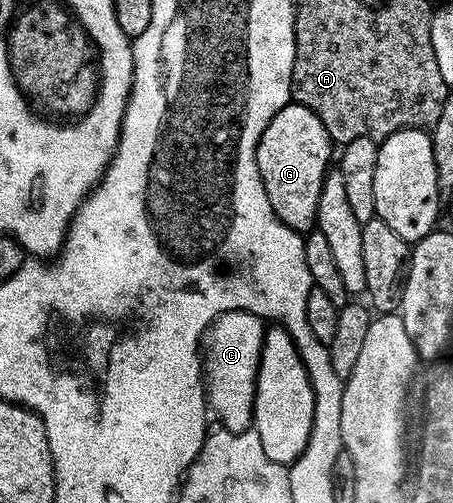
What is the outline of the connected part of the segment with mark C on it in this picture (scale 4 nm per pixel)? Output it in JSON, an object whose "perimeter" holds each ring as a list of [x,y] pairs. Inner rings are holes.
{"perimeter":[[[244,310],[220,314],[205,335],[205,389],[210,409],[220,418],[222,429],[233,433],[252,429],[255,416],[255,378],[259,374],[259,361],[263,351],[264,319]]]}

